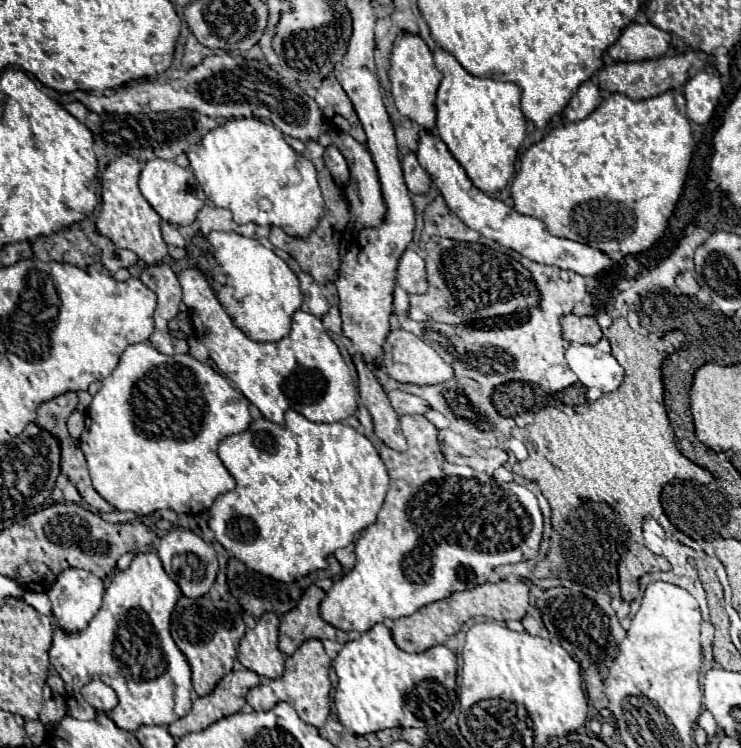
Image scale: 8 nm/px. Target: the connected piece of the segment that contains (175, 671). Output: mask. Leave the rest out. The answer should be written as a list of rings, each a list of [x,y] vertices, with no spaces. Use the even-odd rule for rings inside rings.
[[[156,552],[140,554],[134,556],[128,570],[112,578],[112,582],[104,592],[98,614],[90,620],[84,632],[80,632],[78,636],[66,636],[58,628],[54,628],[54,640],[48,656],[50,664],[56,668],[56,672],[66,684],[66,706],[72,718],[78,720],[96,718],[98,712],[88,702],[84,702],[80,694],[80,688],[92,680],[100,680],[116,692],[118,704],[116,708],[112,708],[112,712],[108,712],[108,716],[116,722],[118,728],[128,732],[136,732],[136,728],[144,724],[158,724],[158,726],[172,724],[174,720],[190,712],[192,682],[188,660],[184,660],[184,654],[176,648],[176,642],[170,636],[170,616],[180,596],[182,596],[180,588],[176,588],[176,582],[164,572],[158,554]]]

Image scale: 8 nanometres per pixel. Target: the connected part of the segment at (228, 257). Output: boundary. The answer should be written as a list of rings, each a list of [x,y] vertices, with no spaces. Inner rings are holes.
[[[210,232],[206,234],[206,240],[210,248],[204,252],[204,258],[210,264],[210,268],[204,270],[204,276],[208,278],[210,288],[214,290],[218,302],[226,308],[234,324],[254,342],[278,342],[280,338],[288,336],[292,316],[302,306],[300,282],[296,274],[290,270],[290,266],[278,254],[262,246],[256,238],[246,238],[238,232]]]

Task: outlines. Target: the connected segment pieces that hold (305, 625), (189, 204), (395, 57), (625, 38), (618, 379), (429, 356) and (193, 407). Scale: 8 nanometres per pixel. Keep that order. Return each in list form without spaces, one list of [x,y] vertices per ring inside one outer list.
[[[310,586],[300,604],[284,614],[282,622],[280,622],[280,634],[288,638],[288,646],[280,646],[280,650],[284,654],[292,654],[304,640],[310,638],[318,638],[318,640],[334,640],[334,642],[348,642],[348,634],[344,630],[338,630],[334,626],[330,626],[328,622],[324,622],[320,618],[320,602],[326,596],[326,592],[318,586]]]
[[[154,158],[144,164],[144,170],[140,174],[140,192],[148,200],[148,204],[160,214],[162,220],[176,224],[176,226],[188,226],[196,220],[196,214],[206,204],[204,190],[196,182],[194,174],[176,162]]]
[[[402,34],[396,38],[392,48],[392,70],[390,70],[390,82],[392,82],[392,96],[396,100],[396,108],[402,116],[416,122],[420,128],[434,132],[436,130],[436,88],[440,86],[440,70],[432,62],[432,52],[426,46],[426,42],[420,36],[414,34]]]
[[[630,24],[608,54],[620,62],[638,62],[660,58],[670,46],[670,34],[652,24]]]
[[[570,344],[566,350],[566,360],[584,386],[614,392],[624,380],[624,368],[618,360],[612,354],[600,354],[590,344]]]
[[[392,330],[386,336],[382,366],[394,380],[410,382],[410,384],[418,384],[418,386],[440,384],[454,376],[452,366],[448,362],[444,362],[434,348],[430,348],[428,344],[424,344],[420,338],[416,338],[412,332],[406,332],[406,330]]]
[[[148,342],[130,344],[94,396],[86,412],[86,428],[80,436],[80,448],[86,456],[96,492],[116,510],[132,510],[140,516],[162,508],[200,514],[200,506],[210,508],[220,494],[226,494],[236,486],[218,458],[216,448],[226,436],[240,434],[250,426],[252,416],[248,406],[250,402],[246,396],[232,388],[210,364],[202,364],[190,354],[166,356]]]

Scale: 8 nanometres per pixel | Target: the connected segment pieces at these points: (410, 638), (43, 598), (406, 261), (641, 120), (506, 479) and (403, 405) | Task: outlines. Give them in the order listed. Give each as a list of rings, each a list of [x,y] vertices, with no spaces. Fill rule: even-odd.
[[[522,580],[516,582],[516,584],[508,584],[508,582],[480,584],[472,590],[454,592],[450,598],[428,604],[412,616],[398,618],[394,622],[394,628],[392,628],[392,638],[394,638],[396,646],[402,648],[404,652],[424,652],[432,646],[445,645],[456,654],[456,663],[464,663],[462,650],[464,650],[464,644],[466,644],[466,632],[474,624],[480,624],[480,622],[502,624],[512,632],[526,631],[532,636],[540,636],[550,640],[540,611],[530,604],[530,600],[528,607],[528,592],[530,592],[530,588]]]
[[[24,592],[22,600],[26,600],[26,602],[28,602],[32,608],[36,608],[38,612],[50,616],[52,604],[50,604],[50,598],[48,598],[46,594],[42,594],[42,592]]]
[[[410,248],[400,258],[398,264],[398,286],[402,286],[408,294],[424,294],[428,288],[424,260]]]
[[[675,90],[638,102],[624,94],[610,94],[588,118],[554,128],[520,156],[520,172],[512,180],[514,210],[542,220],[554,236],[588,244],[606,254],[648,250],[666,230],[688,176],[694,140],[682,105],[686,100]]]
[[[504,465],[498,467],[492,477],[495,479],[496,474],[496,482],[498,484],[508,484],[511,481],[519,481],[519,478],[516,474],[512,473],[511,467],[504,467]]]
[[[390,390],[388,398],[390,398],[390,404],[392,404],[392,408],[396,410],[398,416],[426,414],[426,410],[428,410],[428,404],[422,398],[406,394],[406,392],[400,392],[400,390]]]

